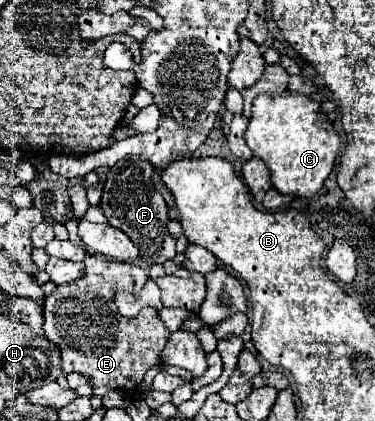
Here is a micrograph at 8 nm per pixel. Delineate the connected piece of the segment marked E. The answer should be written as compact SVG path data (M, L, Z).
M85 257L85 277L57 285L51 295L45 297L45 337L55 343L63 357L63 373L83 373L93 381L93 387L111 385L115 389L137 389L147 369L159 365L161 351L169 339L157 309L143 307L137 317L121 317L115 307L117 293L137 295L145 281L147 271L135 263L103 261L101 257Z

